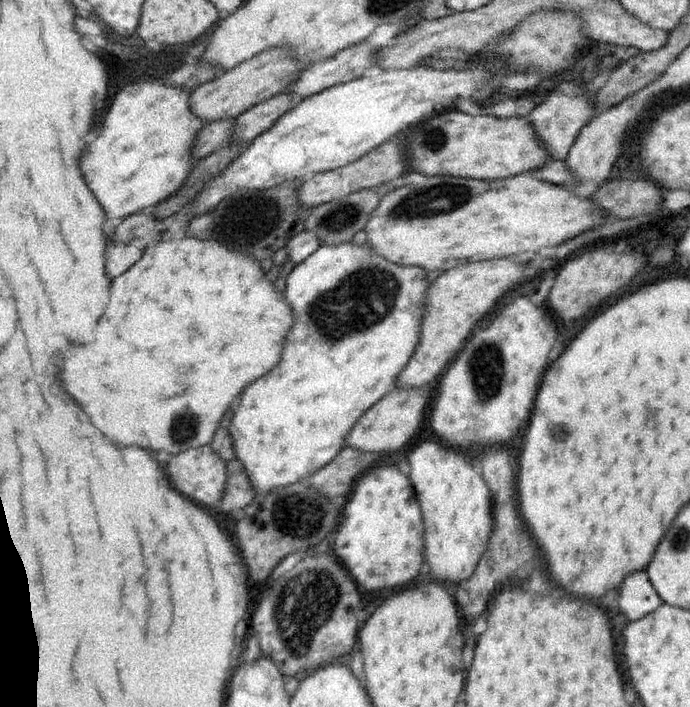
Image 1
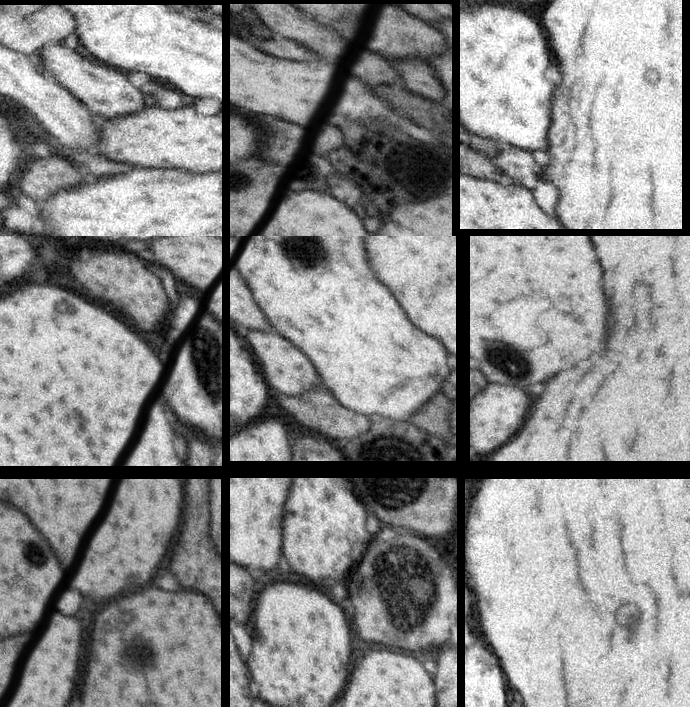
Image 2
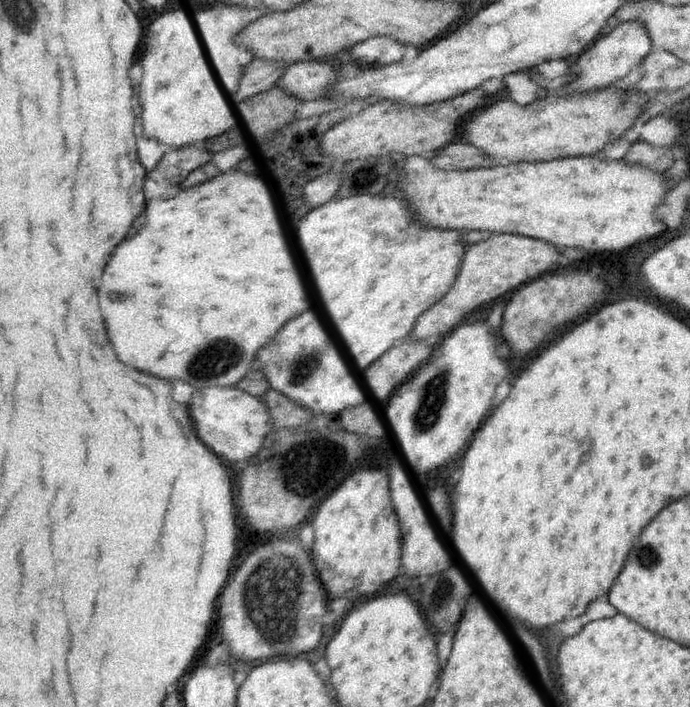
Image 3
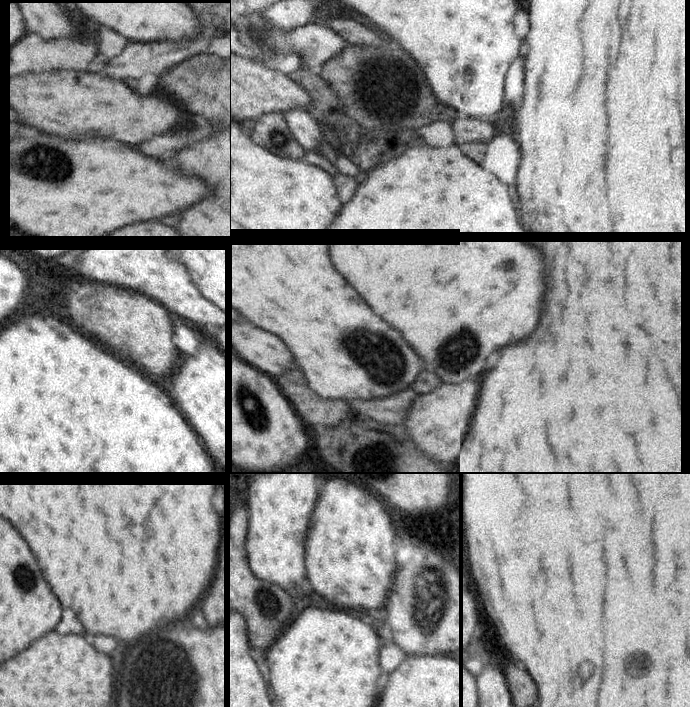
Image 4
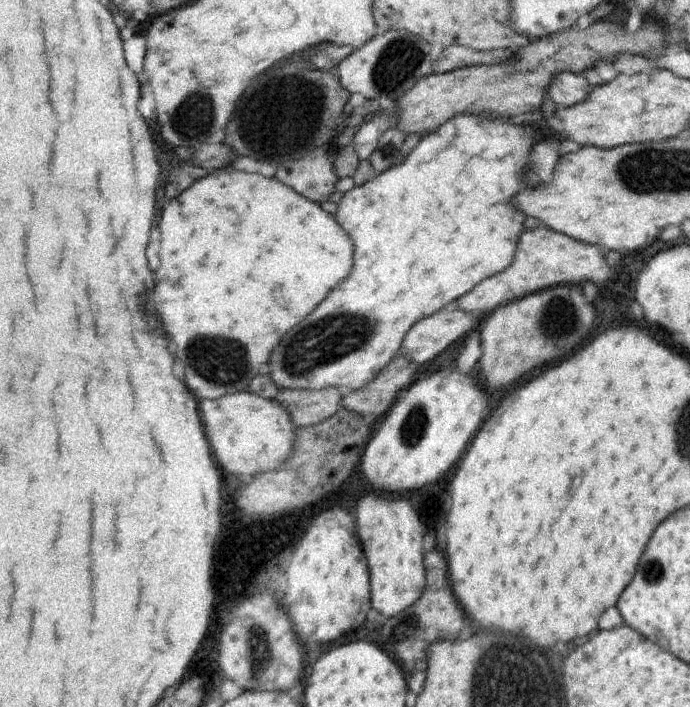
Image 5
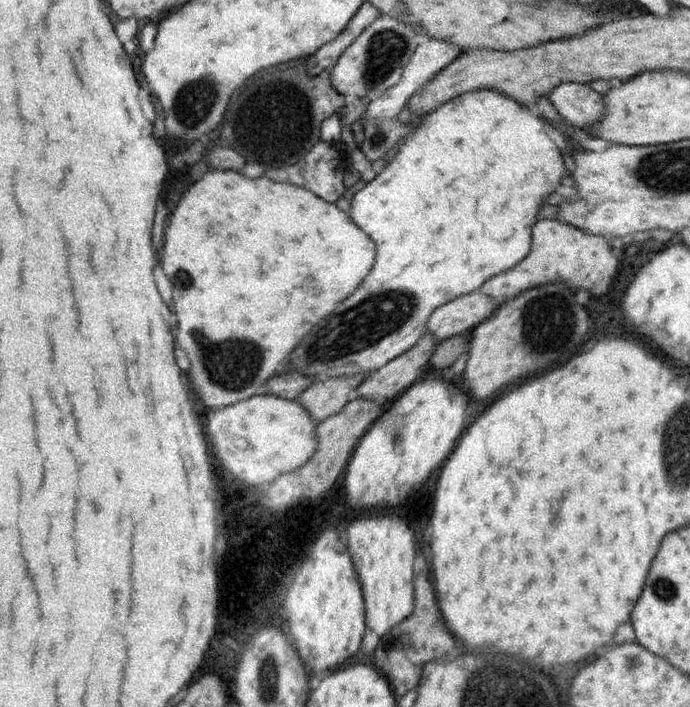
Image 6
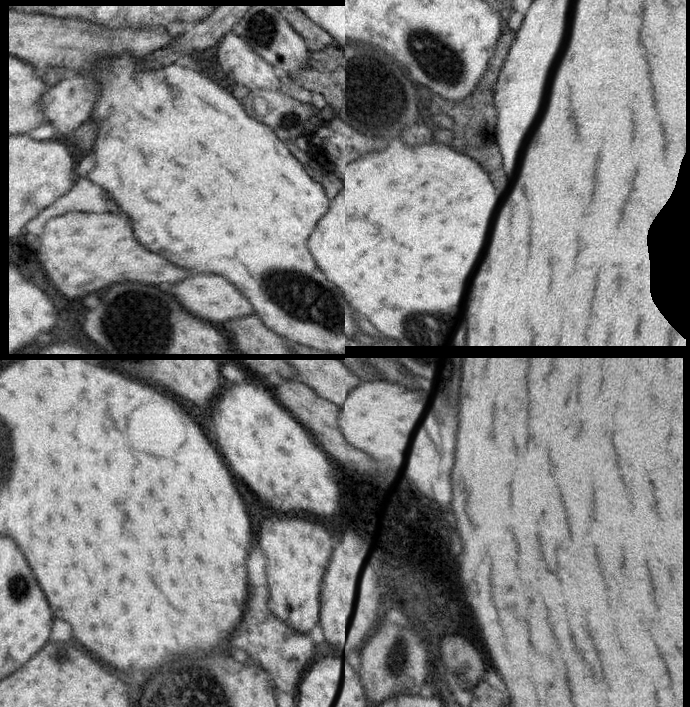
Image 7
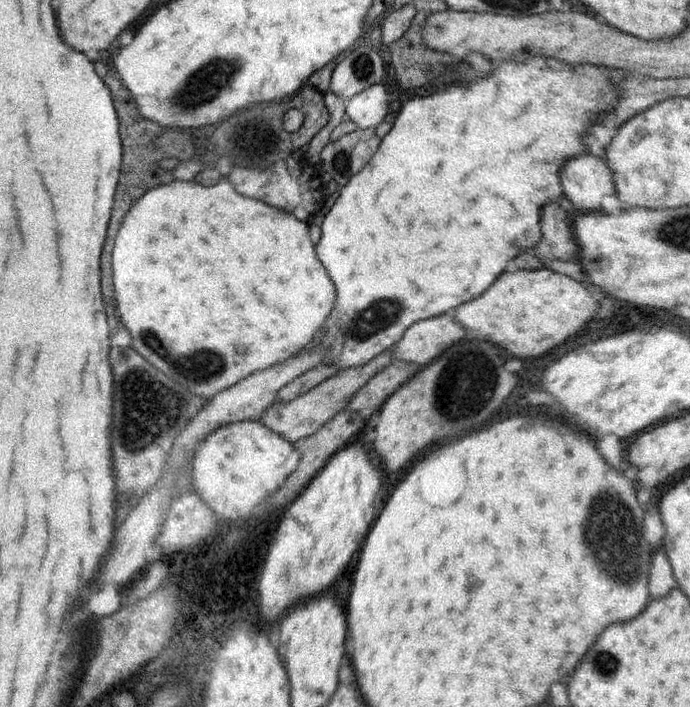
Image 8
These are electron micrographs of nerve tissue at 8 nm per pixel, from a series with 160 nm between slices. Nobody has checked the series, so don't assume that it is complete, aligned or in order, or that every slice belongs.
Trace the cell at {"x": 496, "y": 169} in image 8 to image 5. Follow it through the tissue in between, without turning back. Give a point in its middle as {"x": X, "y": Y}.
{"x": 425, "y": 233}

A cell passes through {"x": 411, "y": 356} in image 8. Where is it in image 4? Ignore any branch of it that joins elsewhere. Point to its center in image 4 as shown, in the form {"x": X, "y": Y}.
{"x": 266, "y": 352}

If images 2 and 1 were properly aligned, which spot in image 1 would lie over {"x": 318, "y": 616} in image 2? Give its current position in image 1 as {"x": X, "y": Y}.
{"x": 388, "y": 645}

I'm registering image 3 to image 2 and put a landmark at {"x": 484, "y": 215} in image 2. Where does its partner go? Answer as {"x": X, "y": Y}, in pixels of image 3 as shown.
{"x": 198, "y": 222}

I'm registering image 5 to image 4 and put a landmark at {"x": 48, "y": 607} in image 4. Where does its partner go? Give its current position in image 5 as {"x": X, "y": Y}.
{"x": 633, "y": 594}

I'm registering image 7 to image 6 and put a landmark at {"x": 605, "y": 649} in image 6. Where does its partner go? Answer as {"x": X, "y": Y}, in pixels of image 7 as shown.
{"x": 78, "y": 640}

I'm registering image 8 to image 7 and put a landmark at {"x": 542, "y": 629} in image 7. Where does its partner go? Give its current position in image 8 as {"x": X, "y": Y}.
{"x": 37, "y": 672}

